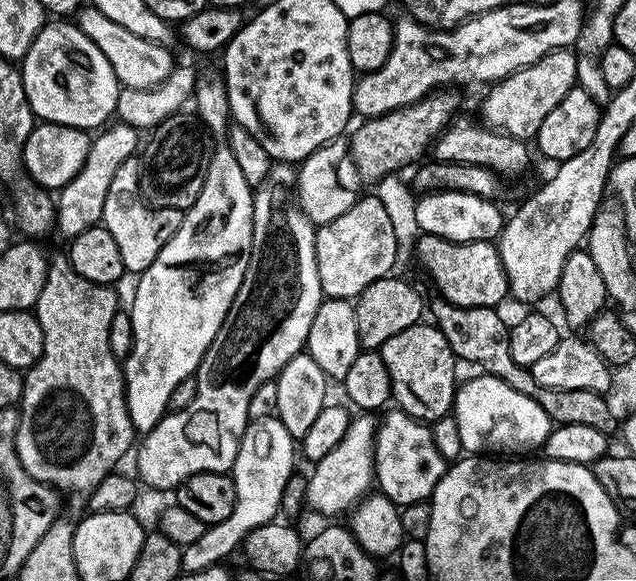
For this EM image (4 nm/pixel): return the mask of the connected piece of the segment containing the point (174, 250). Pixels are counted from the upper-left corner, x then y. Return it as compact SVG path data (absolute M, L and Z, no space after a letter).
M218 144L211 155L199 199L195 199L191 208L184 210L179 231L175 231L163 251L155 255L155 263L136 278L133 306L127 309L133 328L133 346L123 359L123 372L127 411L138 434L149 433L161 422L169 409L171 391L175 391L183 379L196 374L207 347L211 347L239 291L239 283L243 283L253 242L253 194L254 190L247 179L243 179L243 170L228 144Z

